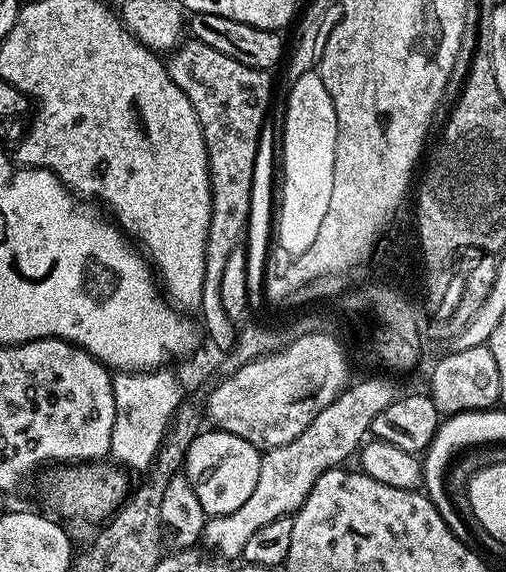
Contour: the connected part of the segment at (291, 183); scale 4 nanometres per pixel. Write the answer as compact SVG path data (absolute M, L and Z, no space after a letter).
M288 93L284 99L284 121L286 132L280 135L280 181L282 177L282 208L276 211L276 243L283 247L287 256L293 257L304 253L316 233L320 233L320 221L328 213L328 201L332 198L332 169L336 153L338 123L302 123L296 121L296 93Z

